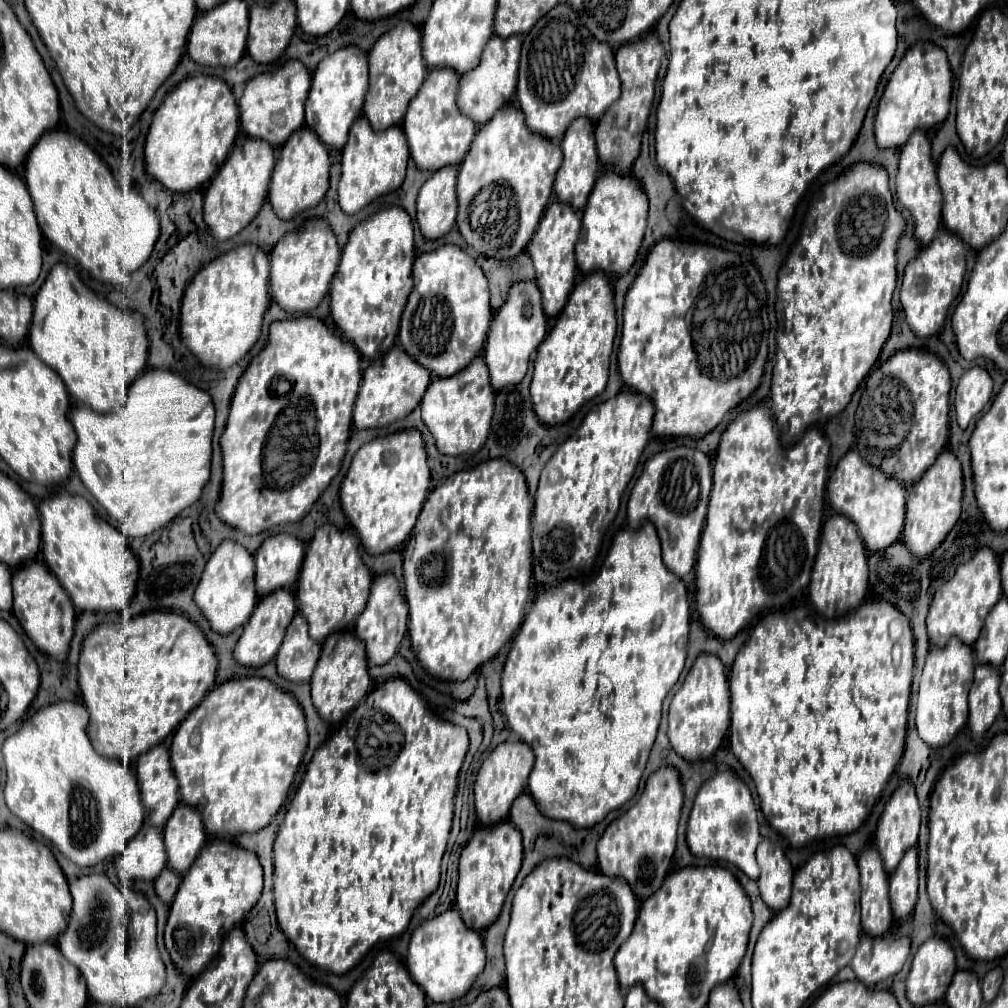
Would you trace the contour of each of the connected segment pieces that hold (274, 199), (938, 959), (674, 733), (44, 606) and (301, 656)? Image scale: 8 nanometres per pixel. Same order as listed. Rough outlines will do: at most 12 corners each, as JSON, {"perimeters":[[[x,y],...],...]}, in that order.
{"perimeters":[[[308,126],[280,148],[268,194],[288,220],[328,190],[330,154]],[[928,938],[914,954],[906,994],[940,1002],[956,972],[952,946]],[[700,654],[670,702],[668,738],[710,758],[730,726],[716,654]],[[42,562],[14,572],[12,612],[64,660],[76,610]],[[296,614],[276,654],[278,674],[308,682],[320,642]]]}

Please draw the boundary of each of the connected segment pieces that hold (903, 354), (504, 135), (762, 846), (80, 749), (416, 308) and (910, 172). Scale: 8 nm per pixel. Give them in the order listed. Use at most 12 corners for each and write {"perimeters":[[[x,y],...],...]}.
{"perimeters":[[[906,348],[866,378],[860,456],[918,482],[948,440],[950,372]],[[508,102],[458,172],[458,230],[514,258],[552,196],[562,148]],[[758,844],[758,886],[774,912],[790,902],[794,870],[782,848]],[[58,700],[2,746],[8,808],[82,868],[144,820]],[[460,246],[414,260],[402,348],[434,376],[482,350],[488,280]],[[916,130],[900,148],[898,202],[928,246],[940,228],[942,194],[930,142]]]}

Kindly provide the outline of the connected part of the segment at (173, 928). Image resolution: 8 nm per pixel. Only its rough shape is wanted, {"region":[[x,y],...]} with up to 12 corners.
{"region":[[208,842],[164,940],[198,976],[262,892],[256,854]]}

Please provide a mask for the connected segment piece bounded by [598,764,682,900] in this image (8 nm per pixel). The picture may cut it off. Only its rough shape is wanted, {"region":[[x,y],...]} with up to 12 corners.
{"region":[[666,764],[608,824],[598,866],[644,900],[664,882],[682,810]]}

